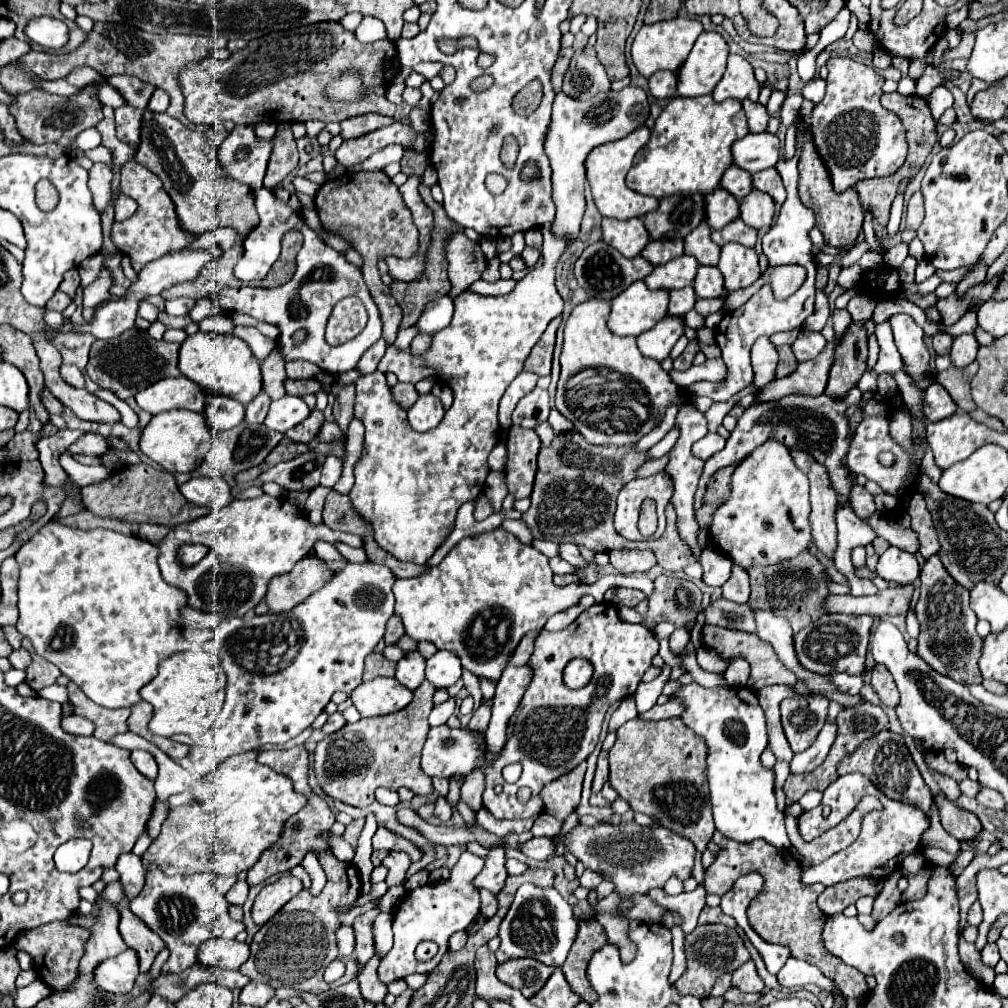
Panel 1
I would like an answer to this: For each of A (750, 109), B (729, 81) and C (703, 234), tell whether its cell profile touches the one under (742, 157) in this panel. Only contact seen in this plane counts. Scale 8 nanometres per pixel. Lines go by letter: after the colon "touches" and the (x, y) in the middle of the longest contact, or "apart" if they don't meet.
A: touches (757, 132)
B: apart
C: apart

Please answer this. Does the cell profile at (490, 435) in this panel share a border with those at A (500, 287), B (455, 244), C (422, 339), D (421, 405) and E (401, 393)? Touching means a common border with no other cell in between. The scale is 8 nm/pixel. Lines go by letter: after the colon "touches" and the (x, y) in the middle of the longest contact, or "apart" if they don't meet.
A: touches (492, 295)
B: touches (460, 293)
C: touches (422, 352)
D: touches (423, 431)
E: touches (396, 400)

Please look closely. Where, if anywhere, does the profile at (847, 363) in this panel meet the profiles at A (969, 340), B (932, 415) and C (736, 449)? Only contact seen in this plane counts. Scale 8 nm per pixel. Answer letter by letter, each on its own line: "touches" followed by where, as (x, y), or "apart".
A: apart
B: apart
C: touches (833, 399)

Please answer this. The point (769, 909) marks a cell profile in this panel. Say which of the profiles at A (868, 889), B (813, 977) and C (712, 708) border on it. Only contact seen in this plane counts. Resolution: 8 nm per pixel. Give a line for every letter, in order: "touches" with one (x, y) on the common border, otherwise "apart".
A: touches (818, 906)
B: touches (816, 967)
C: touches (751, 841)

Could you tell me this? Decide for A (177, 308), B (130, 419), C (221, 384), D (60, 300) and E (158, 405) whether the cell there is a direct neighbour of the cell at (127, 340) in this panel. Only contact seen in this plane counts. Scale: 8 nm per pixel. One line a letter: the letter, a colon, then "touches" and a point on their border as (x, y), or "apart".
A: apart
B: touches (112, 393)
C: touches (177, 361)
D: apart
E: touches (157, 381)

